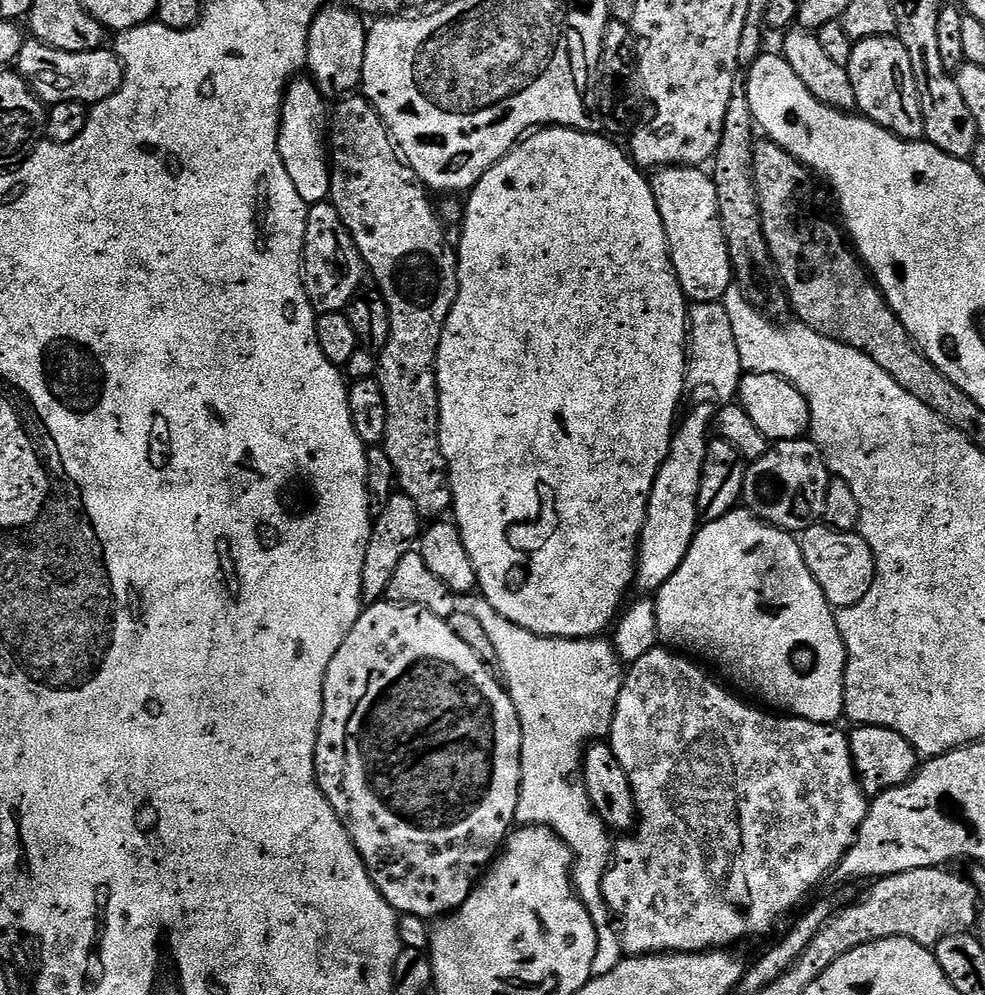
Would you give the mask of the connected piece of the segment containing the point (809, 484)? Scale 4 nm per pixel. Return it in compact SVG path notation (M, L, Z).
M812 439L777 440L769 447L768 453L759 456L757 460L751 461L745 467L742 504L760 520L765 520L767 524L782 528L786 532L799 534L823 521L829 479L828 462Z

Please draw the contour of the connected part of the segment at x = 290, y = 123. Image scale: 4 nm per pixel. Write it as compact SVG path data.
M295 79L284 95L278 150L282 154L286 174L290 174L290 179L294 182L294 190L298 190L298 195L311 206L325 203L332 194L330 104L315 80L300 79Z

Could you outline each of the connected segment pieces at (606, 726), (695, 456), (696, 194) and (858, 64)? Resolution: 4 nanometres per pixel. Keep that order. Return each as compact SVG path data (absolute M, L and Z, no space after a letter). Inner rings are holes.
M494 606L488 607L486 635L489 636L490 643L494 645L494 651L498 654L503 683L522 722L522 782L516 824L520 826L541 824L543 828L551 828L563 838L568 849L572 851L574 857L572 882L576 885L577 896L587 906L598 934L598 950L594 954L592 975L610 974L610 970L614 970L614 966L618 966L626 956L624 948L620 945L620 934L614 923L614 917L608 911L600 885L608 872L614 848L610 840L608 844L609 829L604 827L602 818L598 818L590 802L590 794L586 794L584 750L589 742L603 741L612 731L618 694L622 694L626 675L625 665L612 647L611 639L567 640L557 636L539 636L518 626L510 618L504 618Z
M703 402L692 407L696 408L689 410L688 417L685 420L683 417L672 433L668 456L658 470L648 499L648 517L640 535L634 581L635 587L640 587L644 594L659 592L678 570L678 566L682 566L698 531L696 503L702 482L702 466L706 462L710 433L714 428L714 408Z
M669 166L651 173L652 193L664 219L672 268L692 304L723 301L734 283L734 269L718 206L716 181L700 166Z
M891 35L855 41L847 69L859 115L903 140L924 140L922 102L914 78L914 62L910 62L910 54L906 54L906 46L900 39Z

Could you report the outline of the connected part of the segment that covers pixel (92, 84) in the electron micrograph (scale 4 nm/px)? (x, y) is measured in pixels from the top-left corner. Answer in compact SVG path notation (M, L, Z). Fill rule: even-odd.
M32 38L22 46L18 57L18 71L45 105L71 100L89 106L101 104L103 100L113 96L124 81L124 65L120 57L115 51L104 51L67 52Z

